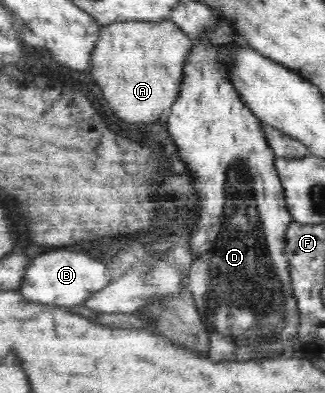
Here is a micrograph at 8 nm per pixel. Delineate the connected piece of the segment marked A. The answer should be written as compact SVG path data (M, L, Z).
M171 18L161 22L145 22L144 20L127 20L113 22L102 27L97 44L91 54L90 73L101 88L105 102L117 114L119 120L129 124L155 124L161 116L167 116L181 88L182 67L194 43Z

